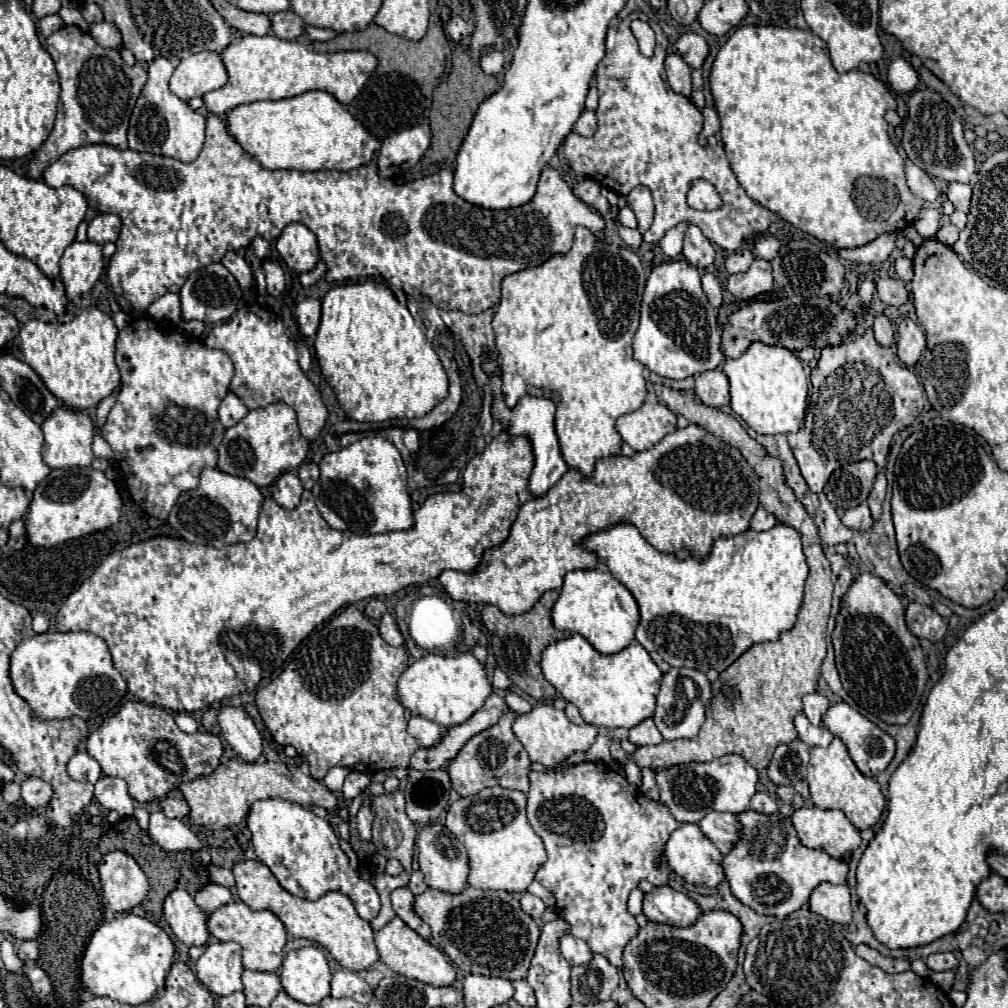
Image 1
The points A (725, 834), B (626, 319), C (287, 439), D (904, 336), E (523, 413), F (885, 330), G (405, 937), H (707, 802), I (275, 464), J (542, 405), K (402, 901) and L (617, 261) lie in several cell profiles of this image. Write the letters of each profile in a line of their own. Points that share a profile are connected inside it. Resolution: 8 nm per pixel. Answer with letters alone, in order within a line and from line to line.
A
B L
C I
D
E J
F
G
H
K

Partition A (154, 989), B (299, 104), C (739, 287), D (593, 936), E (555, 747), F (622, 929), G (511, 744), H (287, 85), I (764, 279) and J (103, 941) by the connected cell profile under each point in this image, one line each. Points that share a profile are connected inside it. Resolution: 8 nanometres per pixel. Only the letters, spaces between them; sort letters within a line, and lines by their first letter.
A J
B
C I
D F
E
G
H

